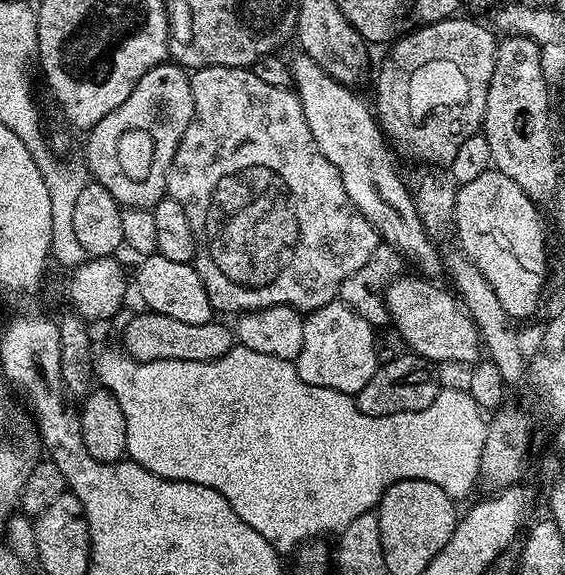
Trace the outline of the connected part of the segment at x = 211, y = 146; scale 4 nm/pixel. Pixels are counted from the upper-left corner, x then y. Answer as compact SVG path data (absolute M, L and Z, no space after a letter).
M239 66L238 68L202 68L191 75L192 95L194 96L194 116L174 152L174 160L168 173L167 197L178 200L190 219L190 228L196 241L196 257L194 265L206 292L210 296L213 311L231 316L246 314L250 310L261 310L271 306L293 306L301 312L311 312L326 304L337 301L342 280L346 276L354 276L366 260L374 253L374 248L381 245L382 239L375 228L358 212L358 208L346 196L346 188L342 188L342 176L326 156L322 156L322 148L314 144L314 136L310 136L310 128L306 125L306 112L302 112L300 97L295 89L283 86L274 88L274 84L265 84L258 80L255 69Z

